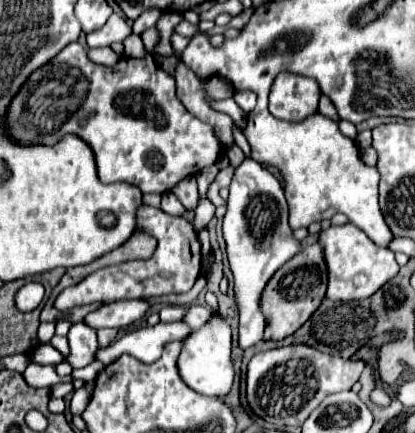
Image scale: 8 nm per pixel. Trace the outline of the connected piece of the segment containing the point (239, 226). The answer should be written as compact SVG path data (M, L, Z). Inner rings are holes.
M246 157L236 167L230 183L228 211L224 215L224 239L234 275L236 301L240 307L238 345L242 349L248 349L254 343L262 341L266 325L264 315L260 311L260 291L264 289L264 283L268 283L276 267L282 267L300 251L300 243L292 237L292 229L288 225L288 207L278 179L262 171L260 163L250 157Z

